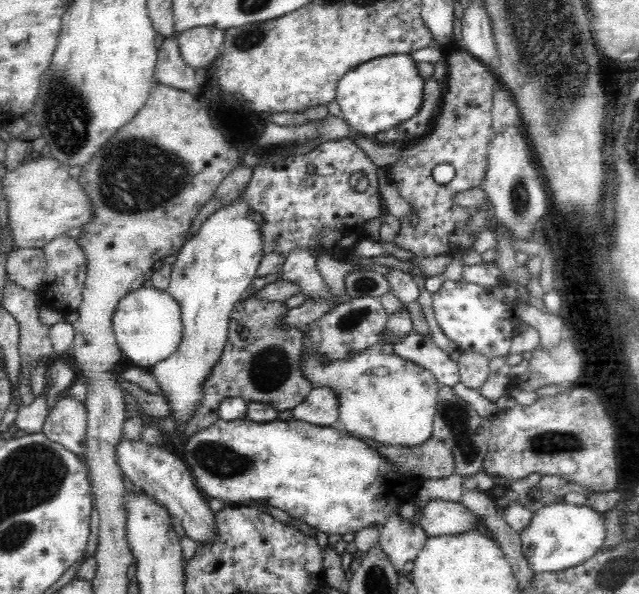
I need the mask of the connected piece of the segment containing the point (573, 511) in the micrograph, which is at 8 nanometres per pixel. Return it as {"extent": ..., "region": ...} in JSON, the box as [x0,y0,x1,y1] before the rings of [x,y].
{"extent":[520,501,604,574],"region":[[[563,501],[533,512],[528,526],[520,533],[523,555],[535,574],[563,571],[579,565],[602,549],[604,517],[590,507],[568,505]]]}

